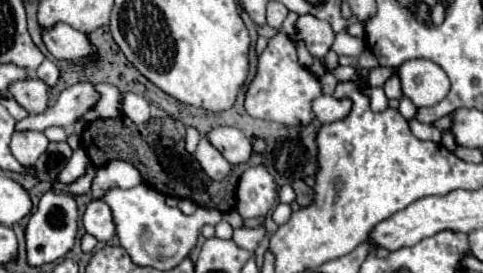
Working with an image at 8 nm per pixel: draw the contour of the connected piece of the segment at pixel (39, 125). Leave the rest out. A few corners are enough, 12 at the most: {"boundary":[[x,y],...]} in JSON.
{"boundary":[[76,83],[16,131],[72,127],[100,99],[94,83]]}

